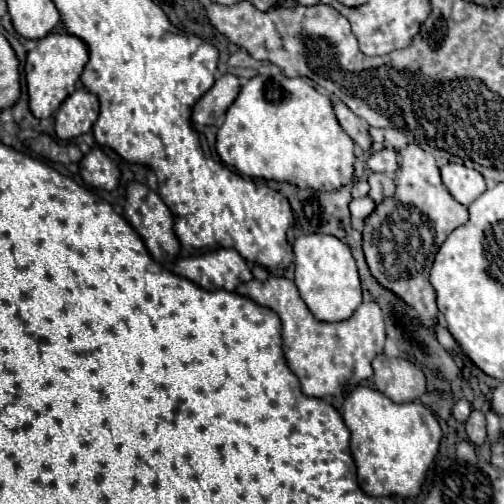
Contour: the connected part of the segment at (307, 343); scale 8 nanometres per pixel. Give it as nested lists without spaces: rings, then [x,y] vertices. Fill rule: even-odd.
[[[268,276],[264,282],[250,280],[236,288],[238,294],[252,298],[256,304],[272,308],[282,320],[282,340],[284,356],[290,370],[300,378],[302,392],[306,396],[334,396],[336,382],[348,390],[372,376],[372,358],[384,350],[384,318],[376,302],[366,302],[356,308],[356,312],[342,322],[320,322],[312,316],[308,306],[298,294],[298,288],[288,278]]]

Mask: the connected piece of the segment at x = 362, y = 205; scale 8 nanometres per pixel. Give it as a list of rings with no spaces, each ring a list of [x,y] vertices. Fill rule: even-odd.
[[[364,196],[364,198],[354,198],[354,200],[350,202],[350,214],[352,214],[354,220],[364,220],[368,214],[372,214],[374,206],[376,206],[374,200],[368,198],[368,196]]]

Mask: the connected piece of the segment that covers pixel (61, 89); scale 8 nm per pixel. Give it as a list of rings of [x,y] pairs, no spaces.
[[[50,32],[48,36],[36,42],[36,48],[28,52],[24,74],[26,74],[26,88],[28,88],[28,106],[36,118],[48,118],[58,110],[58,106],[70,96],[80,80],[80,74],[88,62],[88,48],[86,44],[70,36],[66,32]]]

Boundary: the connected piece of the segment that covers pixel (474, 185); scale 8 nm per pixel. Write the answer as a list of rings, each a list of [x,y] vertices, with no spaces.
[[[450,162],[442,166],[440,172],[442,172],[444,186],[462,206],[472,204],[486,190],[486,182],[482,174],[474,168],[466,168],[464,164]]]

